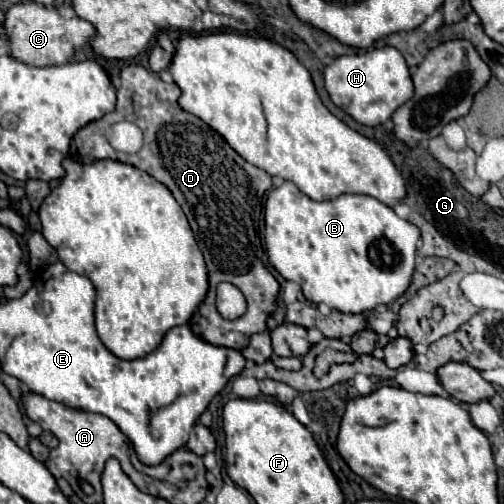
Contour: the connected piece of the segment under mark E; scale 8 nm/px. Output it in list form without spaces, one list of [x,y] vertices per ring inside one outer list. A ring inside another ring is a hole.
[[[62,261],[52,263],[26,295],[6,301],[6,305],[30,305],[28,311],[34,311],[34,319],[28,331],[14,337],[2,369],[26,383],[30,391],[52,401],[106,415],[128,439],[132,439],[142,463],[158,465],[172,451],[186,444],[200,413],[206,411],[212,397],[234,375],[242,373],[246,359],[236,349],[206,345],[206,341],[198,339],[188,325],[172,327],[158,349],[146,357],[132,361],[118,359],[96,335],[94,299],[96,291],[88,277],[68,271]],[[186,345],[198,349],[190,355],[190,349],[188,353],[184,351]],[[172,373],[182,377],[178,385],[170,385],[168,375]],[[170,403],[172,407],[168,407]],[[162,407],[164,411],[158,411]]]

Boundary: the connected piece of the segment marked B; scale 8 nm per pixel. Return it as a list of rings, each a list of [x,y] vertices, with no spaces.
[[[284,181],[278,189],[270,189],[264,221],[268,261],[276,265],[274,269],[284,279],[296,281],[310,303],[326,303],[342,313],[362,313],[376,305],[392,303],[410,287],[420,229],[410,221],[400,219],[388,205],[374,197],[344,193],[330,201],[314,201],[292,181]]]

